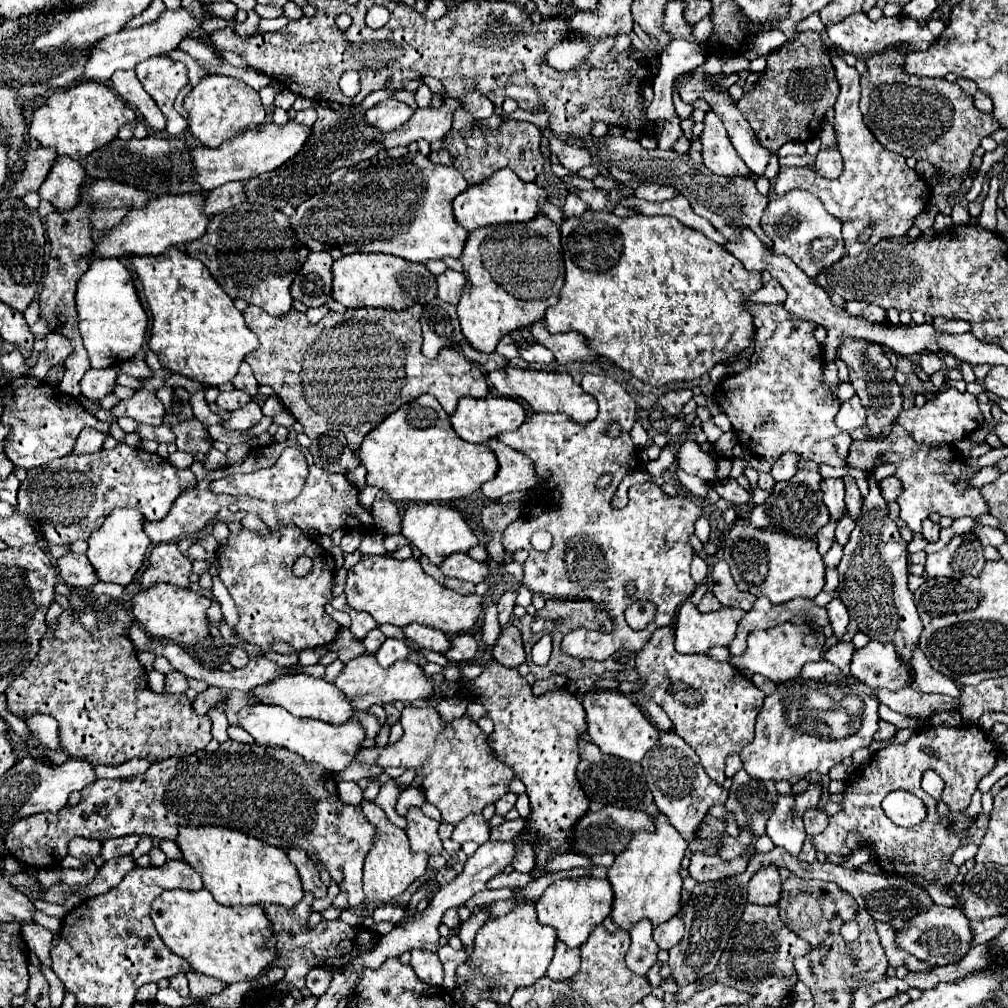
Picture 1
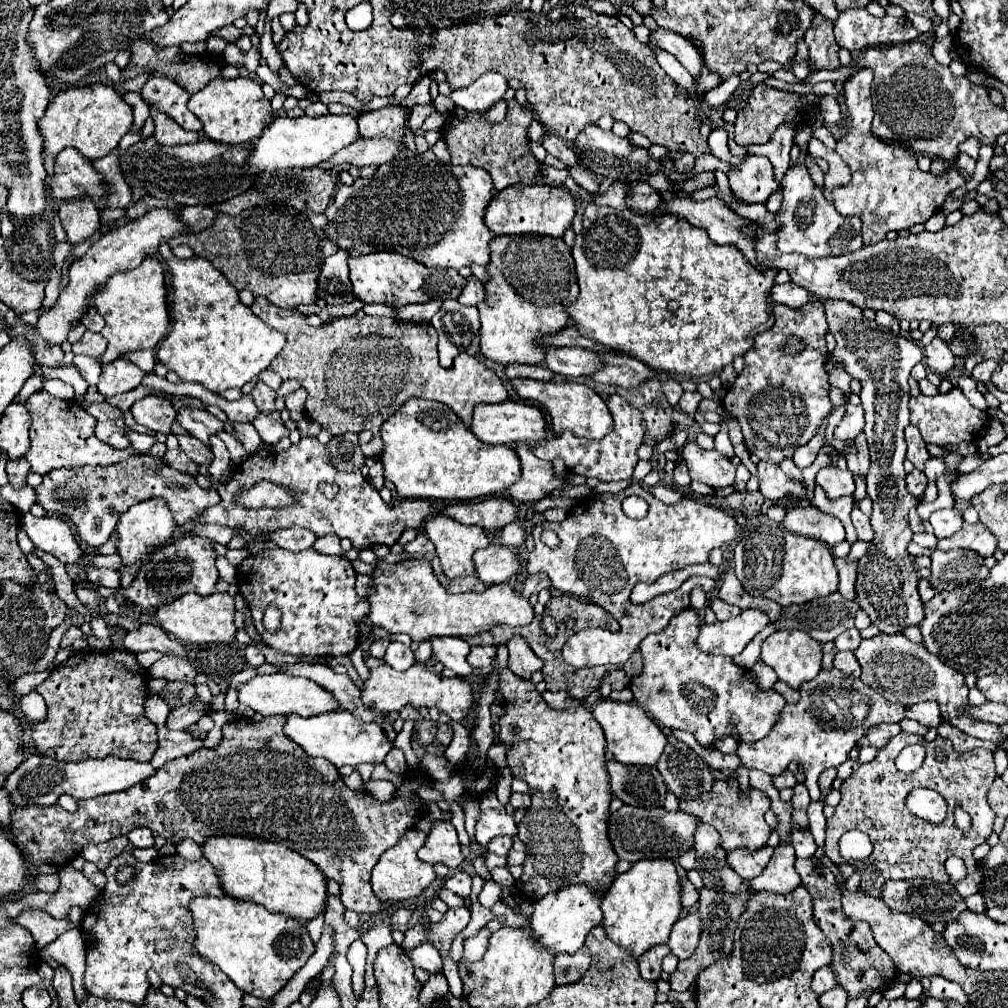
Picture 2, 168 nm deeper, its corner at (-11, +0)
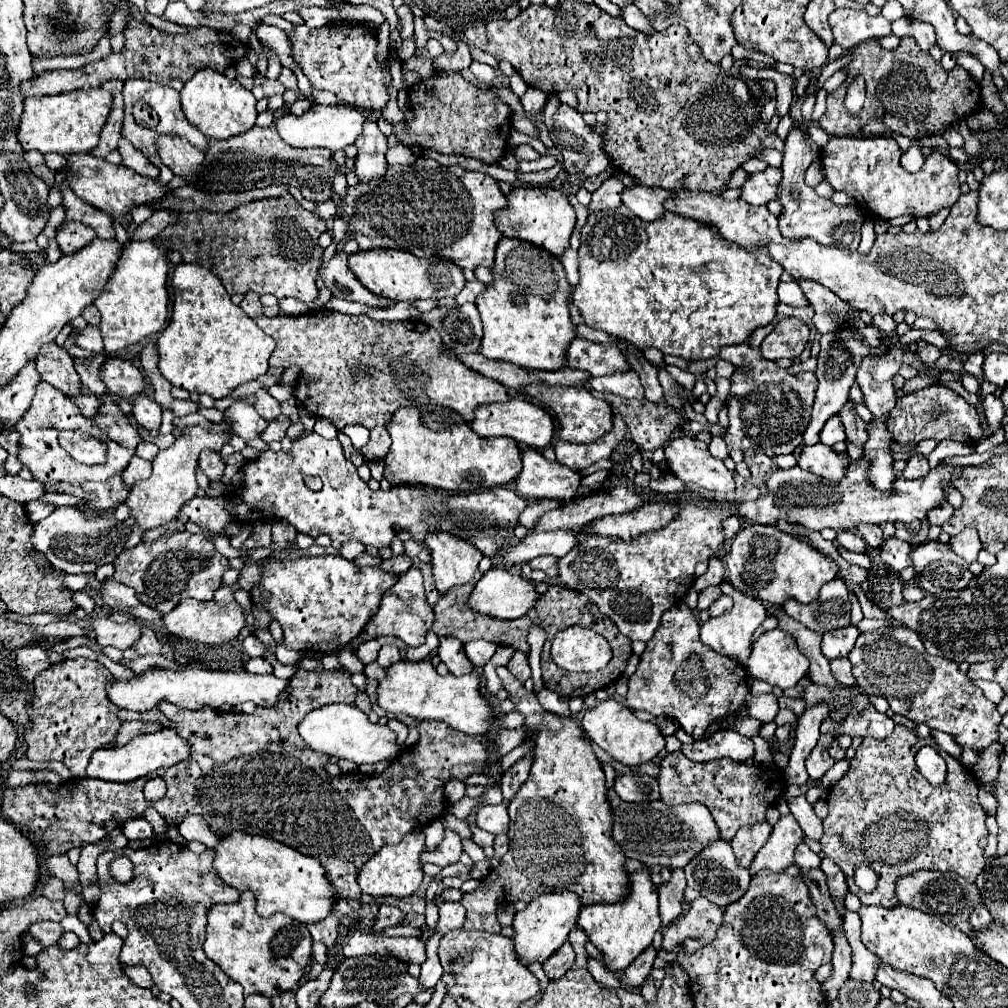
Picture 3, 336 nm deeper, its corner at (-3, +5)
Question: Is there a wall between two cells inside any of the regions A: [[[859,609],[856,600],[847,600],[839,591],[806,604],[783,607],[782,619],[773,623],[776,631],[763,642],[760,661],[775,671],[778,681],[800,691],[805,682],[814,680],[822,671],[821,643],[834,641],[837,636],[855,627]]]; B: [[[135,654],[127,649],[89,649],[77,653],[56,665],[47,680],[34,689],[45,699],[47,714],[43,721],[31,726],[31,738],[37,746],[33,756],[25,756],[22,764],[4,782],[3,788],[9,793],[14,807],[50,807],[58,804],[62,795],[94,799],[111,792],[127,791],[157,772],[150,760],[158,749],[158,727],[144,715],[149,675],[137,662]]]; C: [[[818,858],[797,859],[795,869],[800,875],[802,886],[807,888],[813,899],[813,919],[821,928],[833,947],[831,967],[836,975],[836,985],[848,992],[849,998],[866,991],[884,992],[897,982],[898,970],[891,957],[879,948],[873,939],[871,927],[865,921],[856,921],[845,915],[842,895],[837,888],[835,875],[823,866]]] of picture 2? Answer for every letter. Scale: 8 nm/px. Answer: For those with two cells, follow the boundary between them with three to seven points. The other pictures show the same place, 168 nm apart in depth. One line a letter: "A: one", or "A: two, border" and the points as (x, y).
A: two, border (776, 631), (784, 628), (802, 629), (820, 643)
B: two, border (34, 751), (70, 762), (107, 755), (149, 761)
C: one

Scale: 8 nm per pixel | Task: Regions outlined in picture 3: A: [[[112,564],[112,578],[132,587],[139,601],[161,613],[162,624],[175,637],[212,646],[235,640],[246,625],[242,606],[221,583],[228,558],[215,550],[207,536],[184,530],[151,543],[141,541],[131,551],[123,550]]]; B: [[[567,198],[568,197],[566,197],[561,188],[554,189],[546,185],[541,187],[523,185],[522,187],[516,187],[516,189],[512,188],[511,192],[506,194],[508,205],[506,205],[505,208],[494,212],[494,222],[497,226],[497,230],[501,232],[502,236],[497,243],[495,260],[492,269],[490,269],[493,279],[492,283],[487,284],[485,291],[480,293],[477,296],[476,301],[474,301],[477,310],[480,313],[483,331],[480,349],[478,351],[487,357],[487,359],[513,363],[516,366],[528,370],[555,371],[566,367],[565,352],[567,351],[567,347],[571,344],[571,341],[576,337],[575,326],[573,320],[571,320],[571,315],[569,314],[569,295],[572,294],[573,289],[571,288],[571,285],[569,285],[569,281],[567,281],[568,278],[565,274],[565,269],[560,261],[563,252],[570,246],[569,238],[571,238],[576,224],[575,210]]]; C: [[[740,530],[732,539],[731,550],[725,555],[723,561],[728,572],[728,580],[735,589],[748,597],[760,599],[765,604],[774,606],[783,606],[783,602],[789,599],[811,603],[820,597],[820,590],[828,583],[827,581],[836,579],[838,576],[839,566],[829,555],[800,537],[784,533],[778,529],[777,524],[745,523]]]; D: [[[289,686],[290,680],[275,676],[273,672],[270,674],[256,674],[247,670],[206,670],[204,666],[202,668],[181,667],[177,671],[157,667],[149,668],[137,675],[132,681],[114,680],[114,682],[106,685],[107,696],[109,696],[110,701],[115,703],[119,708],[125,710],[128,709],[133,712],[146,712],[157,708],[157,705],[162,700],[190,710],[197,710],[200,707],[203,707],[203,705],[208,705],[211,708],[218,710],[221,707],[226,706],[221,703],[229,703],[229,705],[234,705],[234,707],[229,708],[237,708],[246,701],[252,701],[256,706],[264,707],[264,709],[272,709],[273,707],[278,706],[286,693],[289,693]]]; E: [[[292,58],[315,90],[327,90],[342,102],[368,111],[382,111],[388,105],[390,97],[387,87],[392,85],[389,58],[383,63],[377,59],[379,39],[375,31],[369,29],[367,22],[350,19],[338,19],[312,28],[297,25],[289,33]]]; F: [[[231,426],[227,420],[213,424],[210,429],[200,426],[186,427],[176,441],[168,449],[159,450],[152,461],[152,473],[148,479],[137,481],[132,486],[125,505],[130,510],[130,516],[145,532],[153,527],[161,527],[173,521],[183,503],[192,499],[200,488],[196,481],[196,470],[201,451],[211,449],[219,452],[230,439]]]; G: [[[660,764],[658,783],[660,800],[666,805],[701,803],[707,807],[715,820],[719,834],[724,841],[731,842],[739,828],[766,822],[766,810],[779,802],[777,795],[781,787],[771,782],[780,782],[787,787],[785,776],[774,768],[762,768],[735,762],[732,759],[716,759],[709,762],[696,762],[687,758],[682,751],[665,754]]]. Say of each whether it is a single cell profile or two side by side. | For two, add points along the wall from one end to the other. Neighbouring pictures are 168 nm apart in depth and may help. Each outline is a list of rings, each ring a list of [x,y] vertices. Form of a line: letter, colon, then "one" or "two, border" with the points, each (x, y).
A: two, border (222, 586), (209, 599), (199, 600), (197, 598), (185, 597), (170, 610), (162, 614)
B: two, border (502, 236), (528, 240), (546, 248), (559, 258)
C: one
D: one
E: one
F: one
G: one

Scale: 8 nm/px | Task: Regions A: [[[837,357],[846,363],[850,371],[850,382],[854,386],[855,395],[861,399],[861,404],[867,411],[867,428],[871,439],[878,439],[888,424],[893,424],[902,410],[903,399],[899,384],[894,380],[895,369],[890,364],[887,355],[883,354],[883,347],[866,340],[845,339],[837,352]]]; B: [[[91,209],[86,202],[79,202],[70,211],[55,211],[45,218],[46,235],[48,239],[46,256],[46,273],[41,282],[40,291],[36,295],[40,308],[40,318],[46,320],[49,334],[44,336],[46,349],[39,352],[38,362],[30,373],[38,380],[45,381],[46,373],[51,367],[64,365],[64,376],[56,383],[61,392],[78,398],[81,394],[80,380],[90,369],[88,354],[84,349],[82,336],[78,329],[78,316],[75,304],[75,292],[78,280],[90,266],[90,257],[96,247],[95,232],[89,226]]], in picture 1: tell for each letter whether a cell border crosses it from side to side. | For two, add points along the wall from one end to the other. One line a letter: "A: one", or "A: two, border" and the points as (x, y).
A: one
B: two, border (50, 332), (55, 331), (62, 335), (72, 348), (72, 351), (64, 360), (64, 364)

